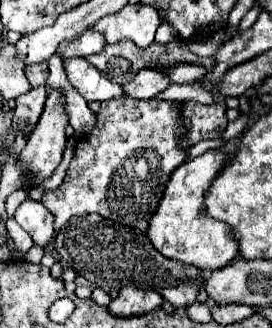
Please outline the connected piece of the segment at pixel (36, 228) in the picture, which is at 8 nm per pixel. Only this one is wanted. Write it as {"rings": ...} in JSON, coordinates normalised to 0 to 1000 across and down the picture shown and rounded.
{"rings":[[[96,607],[66,637],[59,637],[59,674],[74,692],[118,723],[118,735],[147,753],[169,753],[184,729],[199,723],[199,692],[191,692],[191,649],[140,613]]]}

